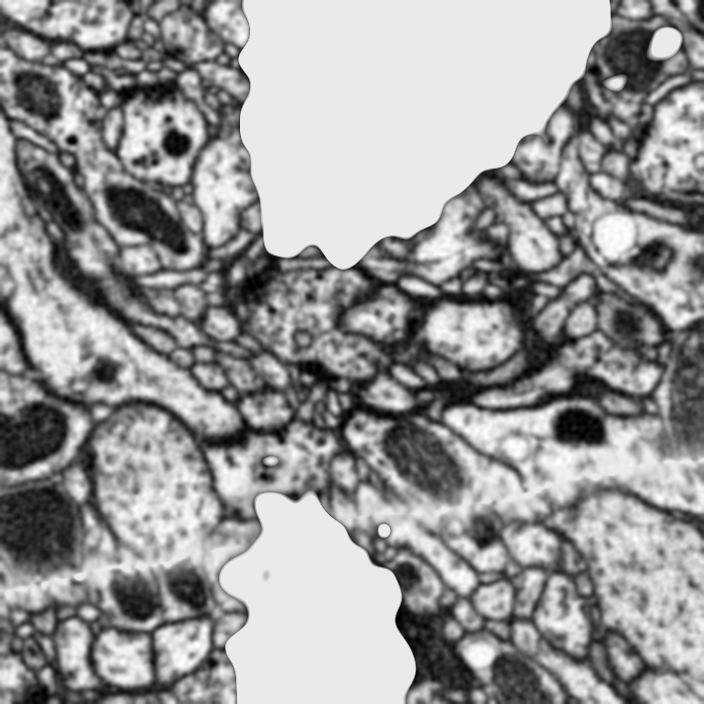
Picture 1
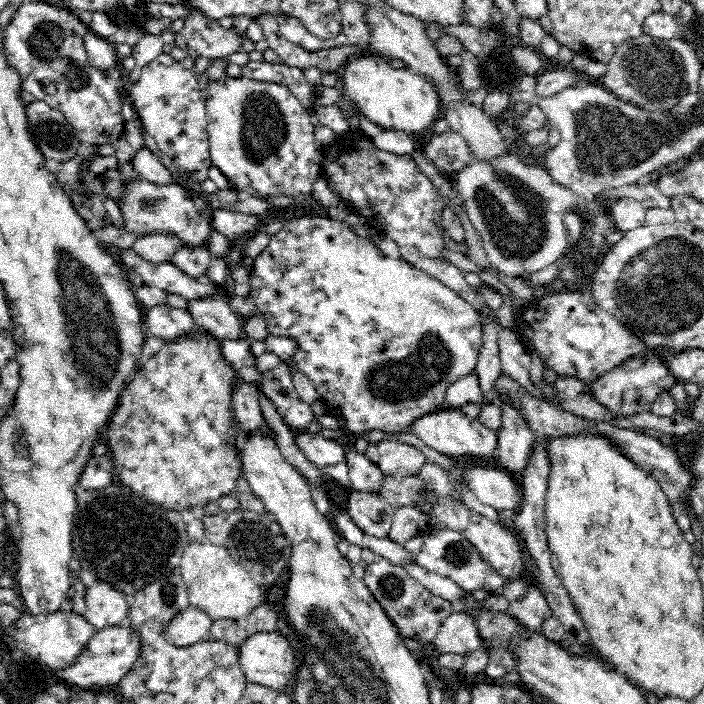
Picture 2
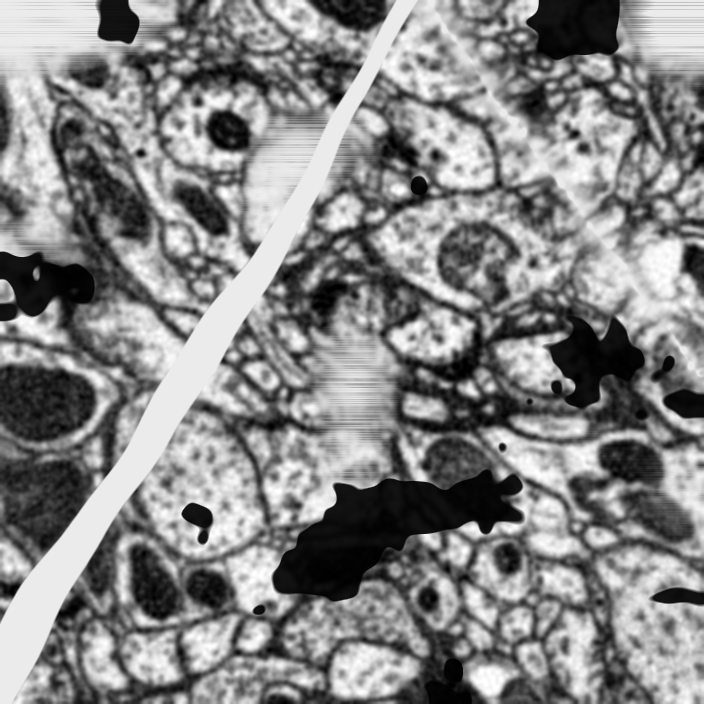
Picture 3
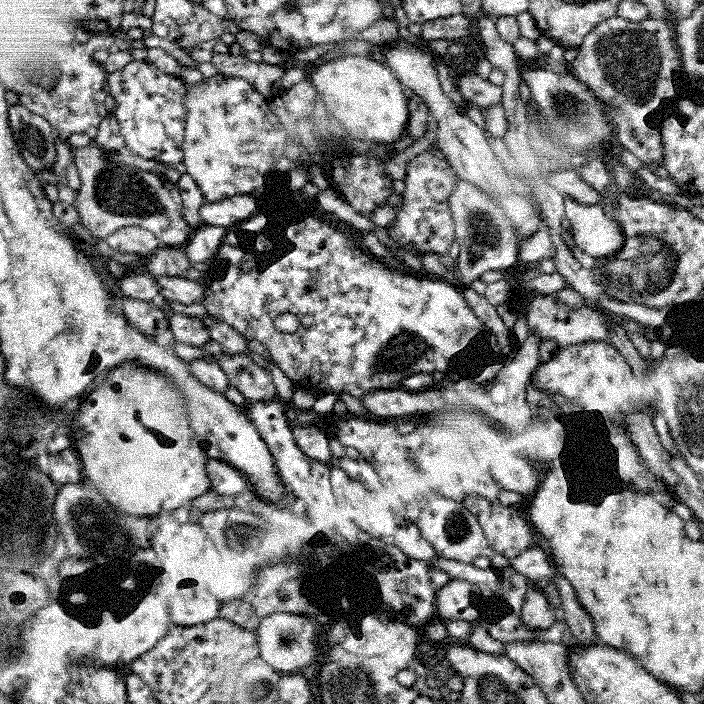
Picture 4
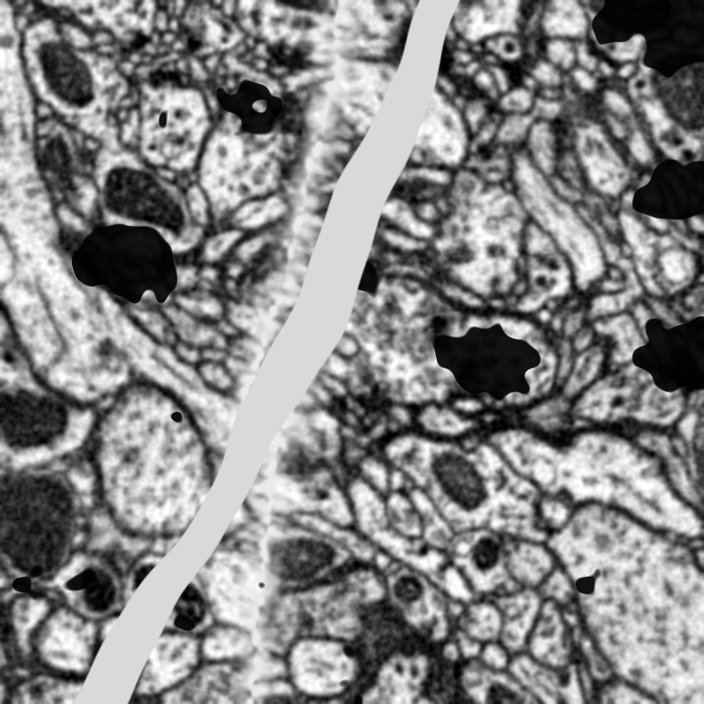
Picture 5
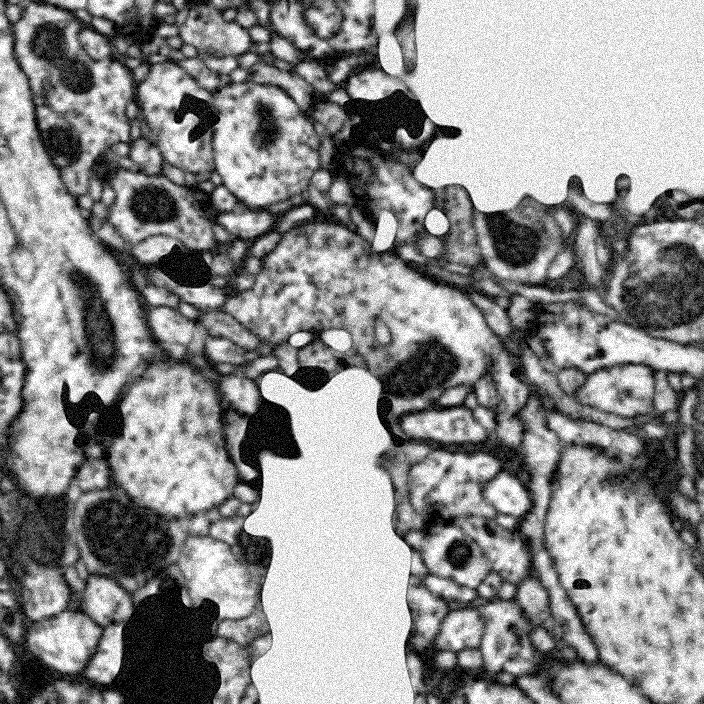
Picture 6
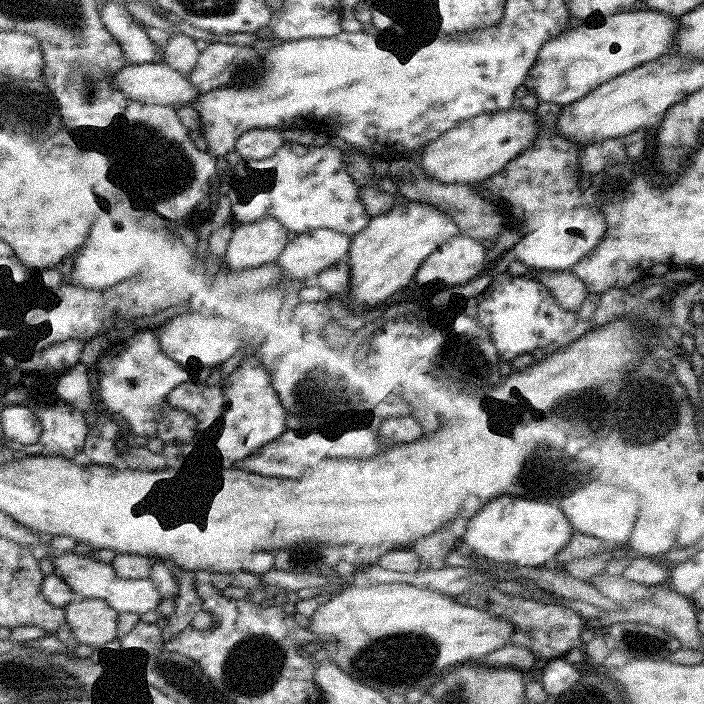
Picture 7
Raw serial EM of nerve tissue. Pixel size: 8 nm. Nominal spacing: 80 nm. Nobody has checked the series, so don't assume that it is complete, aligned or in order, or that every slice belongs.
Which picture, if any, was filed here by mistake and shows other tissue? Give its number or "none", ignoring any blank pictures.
7

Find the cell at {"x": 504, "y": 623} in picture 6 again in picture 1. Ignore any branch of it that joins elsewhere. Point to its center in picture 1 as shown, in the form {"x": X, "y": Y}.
{"x": 529, "y": 585}

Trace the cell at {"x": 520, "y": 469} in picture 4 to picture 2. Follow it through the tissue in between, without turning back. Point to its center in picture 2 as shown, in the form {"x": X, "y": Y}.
{"x": 495, "y": 488}

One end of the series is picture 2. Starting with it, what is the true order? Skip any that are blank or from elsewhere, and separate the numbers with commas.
2, 6, 4, 5, 1, 3

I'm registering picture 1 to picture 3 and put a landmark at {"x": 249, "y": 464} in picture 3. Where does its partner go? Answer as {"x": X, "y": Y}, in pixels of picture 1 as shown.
{"x": 197, "y": 460}

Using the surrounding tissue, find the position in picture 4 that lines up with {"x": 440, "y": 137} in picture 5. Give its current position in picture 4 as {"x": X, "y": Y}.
{"x": 386, "y": 118}

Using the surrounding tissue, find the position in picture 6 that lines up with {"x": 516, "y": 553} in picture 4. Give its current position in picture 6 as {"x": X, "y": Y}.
{"x": 521, "y": 580}

